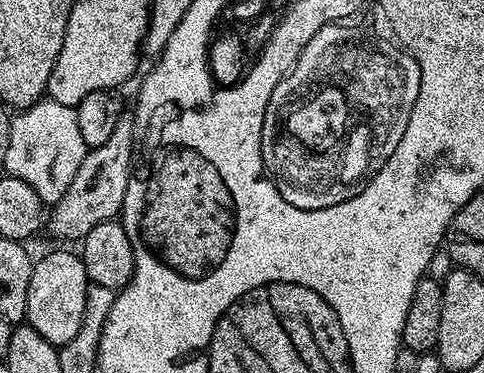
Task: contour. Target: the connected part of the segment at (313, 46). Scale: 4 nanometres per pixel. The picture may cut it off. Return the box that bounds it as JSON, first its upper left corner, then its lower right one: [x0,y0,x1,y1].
[261,21,419,211]

